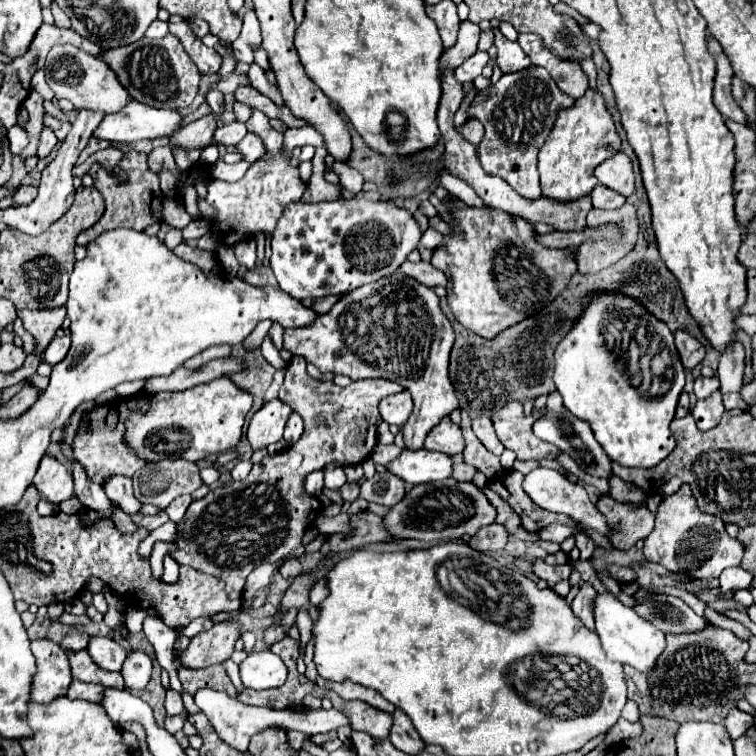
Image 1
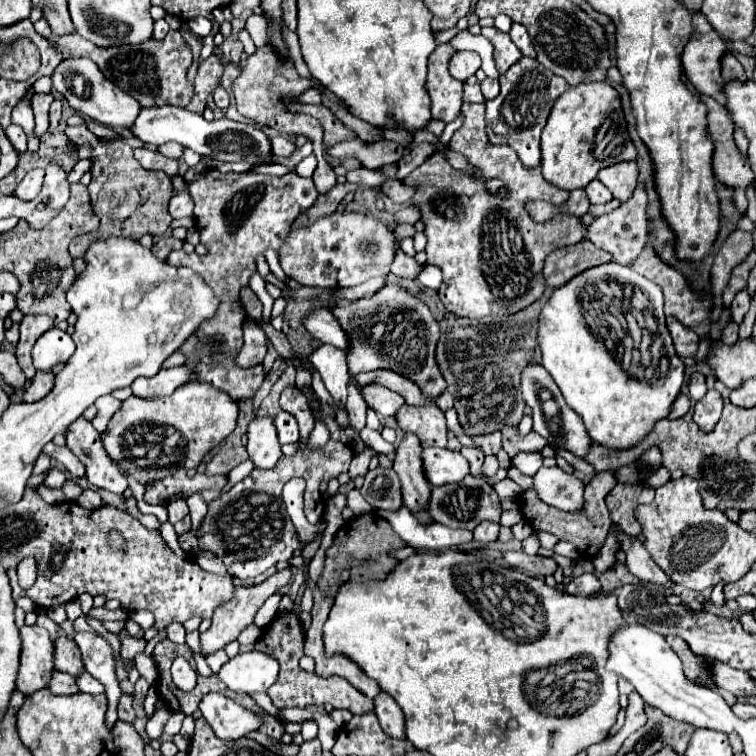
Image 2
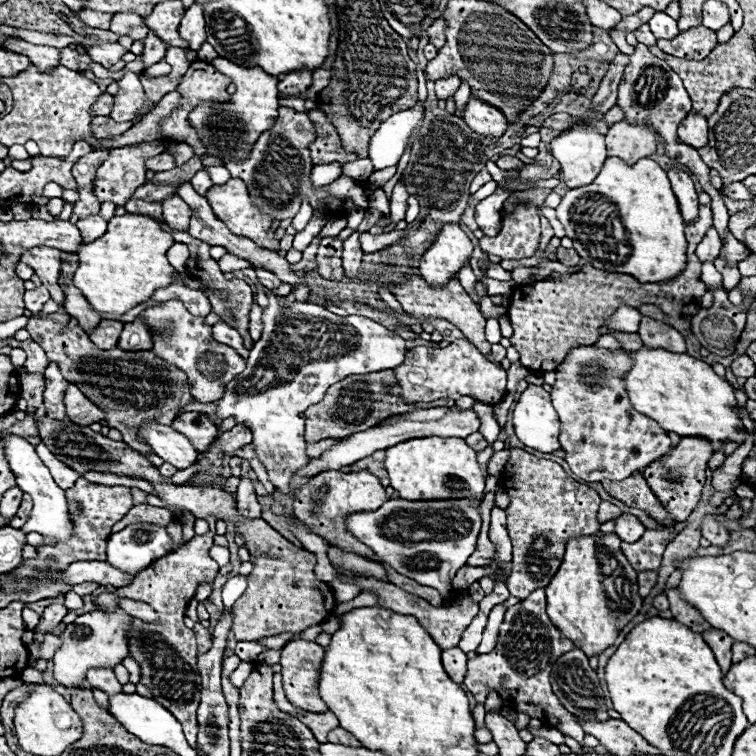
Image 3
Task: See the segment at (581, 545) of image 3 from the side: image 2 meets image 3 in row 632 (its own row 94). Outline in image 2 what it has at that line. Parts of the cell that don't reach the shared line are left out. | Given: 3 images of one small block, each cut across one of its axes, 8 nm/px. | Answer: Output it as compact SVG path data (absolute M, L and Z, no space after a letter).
M608 82L580 84L564 92L542 130L542 176L550 184L570 192L574 184L584 184L584 178L596 178L598 170L626 160L636 160L636 148L626 130L618 92Z

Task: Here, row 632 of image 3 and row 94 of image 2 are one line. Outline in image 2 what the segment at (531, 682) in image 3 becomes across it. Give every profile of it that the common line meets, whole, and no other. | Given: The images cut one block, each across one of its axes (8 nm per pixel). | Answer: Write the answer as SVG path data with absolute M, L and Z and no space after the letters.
M522 58L506 74L500 76L500 94L486 102L486 130L490 144L510 146L526 168L536 168L540 162L540 134L546 126L548 114L570 86L566 80L544 68L534 58Z

